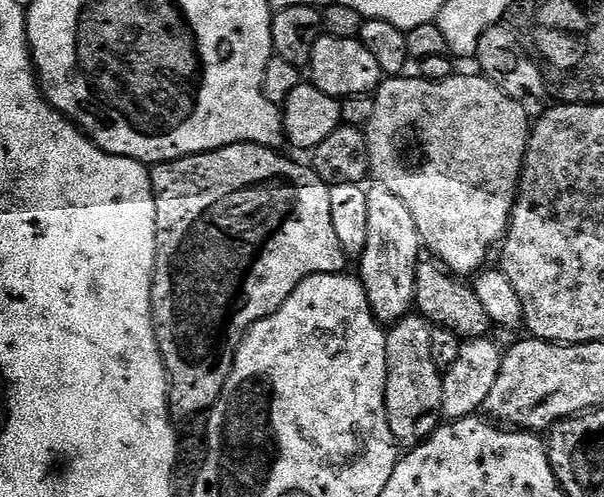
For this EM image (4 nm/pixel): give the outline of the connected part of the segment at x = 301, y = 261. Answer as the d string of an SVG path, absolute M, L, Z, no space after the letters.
M234 144L150 169L157 226L151 321L167 371L172 417L210 413L250 328L277 311L305 278L343 272L349 264L333 231L329 185L306 163L286 160L283 154L260 144Z

